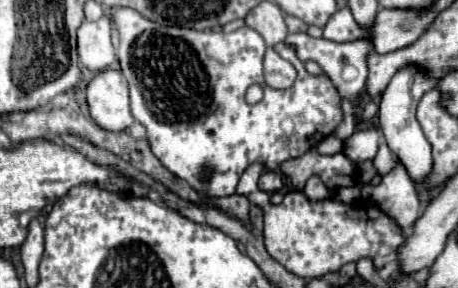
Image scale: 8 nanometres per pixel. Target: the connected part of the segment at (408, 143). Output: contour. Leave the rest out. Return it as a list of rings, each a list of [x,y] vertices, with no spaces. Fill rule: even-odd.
[[[405,65],[403,69],[399,69],[395,73],[395,77],[391,79],[391,83],[387,85],[387,89],[383,91],[381,97],[381,109],[379,109],[379,125],[383,131],[383,137],[389,145],[389,149],[401,159],[401,163],[405,165],[409,177],[413,181],[423,181],[433,167],[431,161],[431,145],[425,139],[419,121],[415,119],[415,107],[419,103],[419,99],[423,97],[423,93],[427,93],[429,89],[433,89],[441,79],[429,77],[427,71],[419,65]]]

